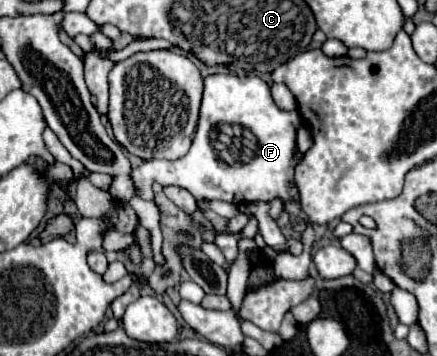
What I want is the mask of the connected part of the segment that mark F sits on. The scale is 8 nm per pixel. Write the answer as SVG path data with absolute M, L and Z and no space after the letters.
M212 74L204 78L204 96L200 106L198 128L192 140L192 146L186 156L178 160L146 160L142 166L136 168L136 174L130 172L134 182L136 196L142 200L152 198L152 182L162 186L174 184L186 188L194 198L210 198L210 200L224 200L230 204L240 204L248 200L272 200L280 198L290 202L288 182L294 180L294 168L298 160L294 160L296 150L296 130L300 128L302 120L296 110L284 112L280 110L270 94L270 86L262 82L258 76L236 76L236 74Z

